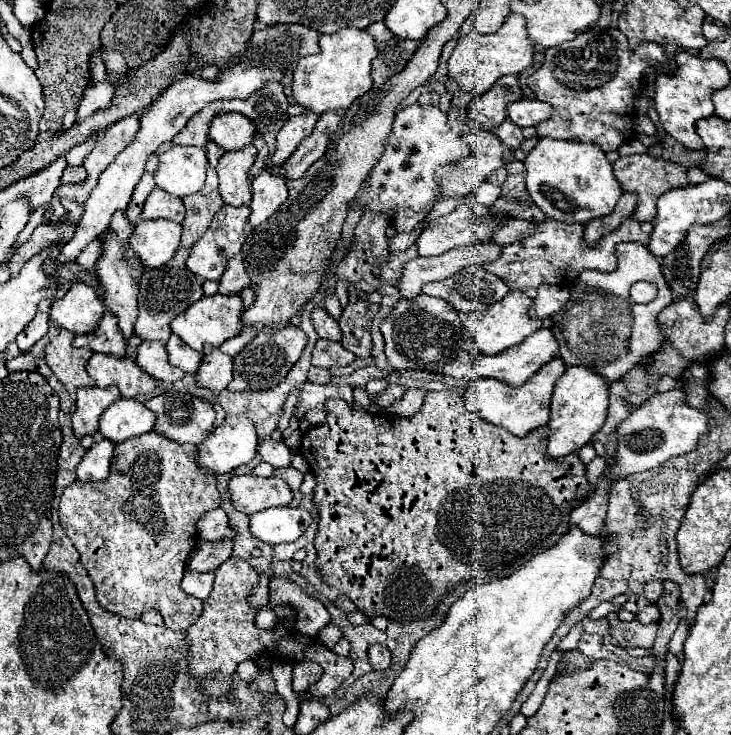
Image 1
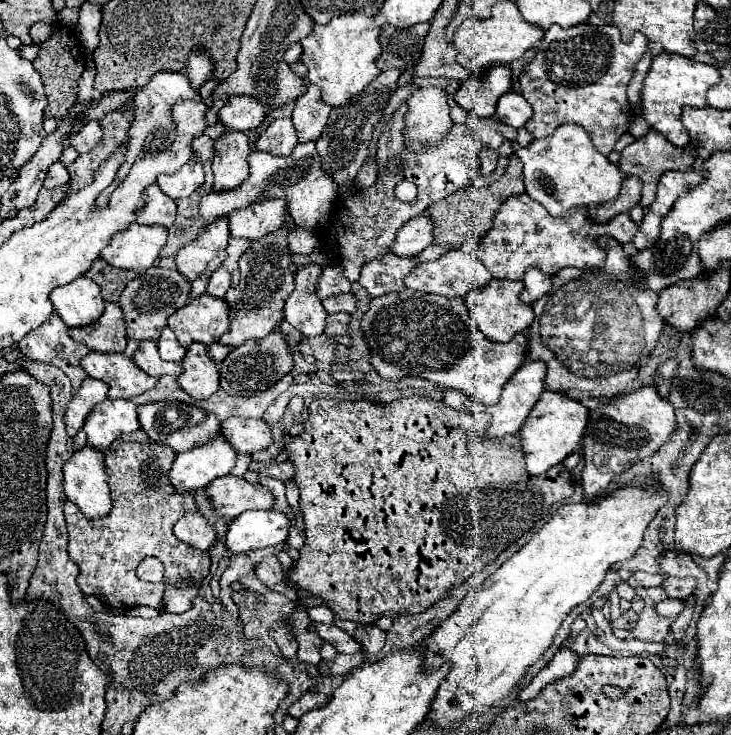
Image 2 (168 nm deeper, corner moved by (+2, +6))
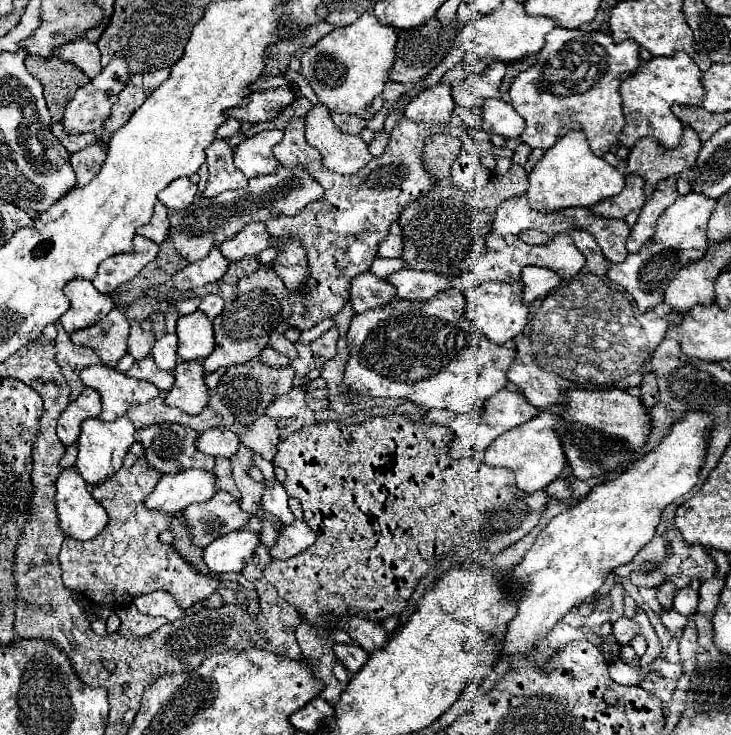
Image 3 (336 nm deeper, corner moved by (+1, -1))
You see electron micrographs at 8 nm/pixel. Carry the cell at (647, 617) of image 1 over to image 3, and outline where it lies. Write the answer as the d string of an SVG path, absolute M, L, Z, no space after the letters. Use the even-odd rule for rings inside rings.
M693 582L687 588L681 588L675 596L673 602L673 610L683 614L683 616L691 616L697 610L697 602L699 602L699 582Z

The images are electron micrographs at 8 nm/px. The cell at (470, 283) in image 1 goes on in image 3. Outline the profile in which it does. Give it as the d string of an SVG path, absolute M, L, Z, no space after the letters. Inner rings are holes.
M399 270L387 276L387 280L395 286L397 298L403 300L429 300L443 290L457 288L457 278L421 270Z

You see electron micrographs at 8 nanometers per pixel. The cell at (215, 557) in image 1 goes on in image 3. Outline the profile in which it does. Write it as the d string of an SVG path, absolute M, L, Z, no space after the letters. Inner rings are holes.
M125 606L121 610L117 610L119 618L121 618L121 628L119 628L119 634L123 636L145 636L153 630L157 630L159 626L167 624L167 618L159 616L159 618L153 618L153 616L143 616L137 612L135 606Z

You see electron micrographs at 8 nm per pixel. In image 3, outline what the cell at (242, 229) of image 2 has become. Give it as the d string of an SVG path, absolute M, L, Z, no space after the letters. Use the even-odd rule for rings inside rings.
M251 222L235 238L229 238L219 248L229 262L235 262L245 256L261 254L265 248L269 248L271 238L273 236L267 232L265 222Z

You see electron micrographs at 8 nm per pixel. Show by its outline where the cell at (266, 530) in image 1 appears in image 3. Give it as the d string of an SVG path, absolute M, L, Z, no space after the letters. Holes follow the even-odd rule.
M237 530L211 542L203 550L203 560L217 574L241 572L245 568L245 562L255 554L259 544L261 544L259 532Z

